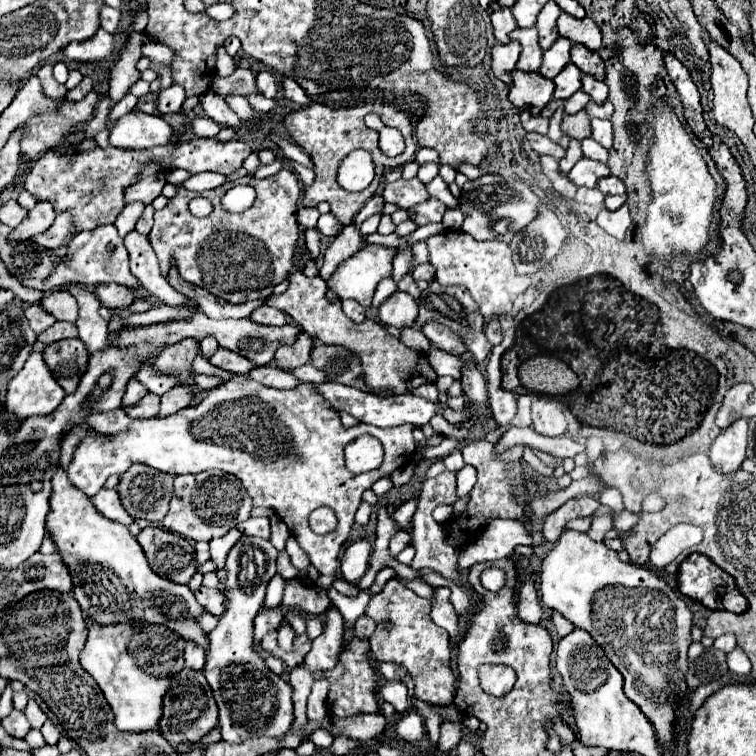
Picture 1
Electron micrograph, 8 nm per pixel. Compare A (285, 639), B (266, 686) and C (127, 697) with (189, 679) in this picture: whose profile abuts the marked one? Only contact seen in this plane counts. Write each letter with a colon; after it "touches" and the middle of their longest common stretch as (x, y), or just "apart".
A: apart
B: touches (213, 697)
C: touches (164, 697)

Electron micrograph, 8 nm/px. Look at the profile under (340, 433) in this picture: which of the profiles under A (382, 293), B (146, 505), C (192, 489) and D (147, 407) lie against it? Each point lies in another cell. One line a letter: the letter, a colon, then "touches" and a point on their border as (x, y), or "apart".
A: apart
B: touches (147, 466)
C: touches (226, 473)
D: touches (144, 419)

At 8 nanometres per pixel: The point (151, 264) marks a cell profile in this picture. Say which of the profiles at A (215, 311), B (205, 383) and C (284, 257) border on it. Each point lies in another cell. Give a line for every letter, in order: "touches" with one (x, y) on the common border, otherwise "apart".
A: touches (180, 292)
B: apart
C: touches (156, 257)

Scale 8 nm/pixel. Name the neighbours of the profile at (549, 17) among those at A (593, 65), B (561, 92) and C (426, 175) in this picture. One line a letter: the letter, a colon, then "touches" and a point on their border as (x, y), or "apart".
A: apart
B: apart
C: apart

